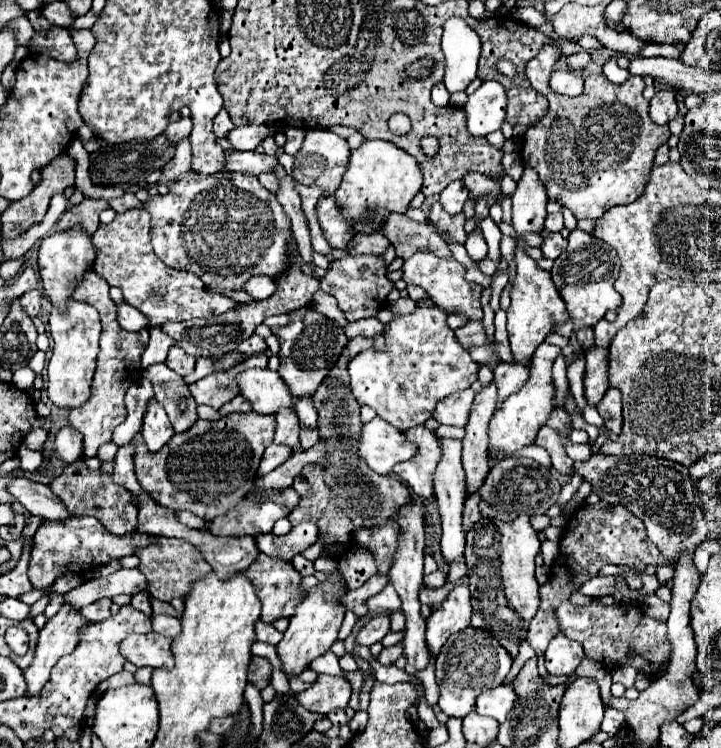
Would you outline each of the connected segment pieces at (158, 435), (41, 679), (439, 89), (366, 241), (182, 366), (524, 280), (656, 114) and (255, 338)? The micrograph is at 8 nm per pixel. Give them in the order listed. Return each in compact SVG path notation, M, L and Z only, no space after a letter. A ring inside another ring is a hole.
M151 399L151 403L147 405L141 435L151 453L157 453L175 435L165 409L155 399Z
M61 607L57 615L53 615L45 627L39 631L39 643L35 651L33 665L25 669L27 679L27 695L39 695L45 683L49 681L49 673L55 667L55 663L63 657L73 653L73 649L79 643L79 631L85 629L89 621L79 615L73 607Z
M439 83L439 85L435 85L435 87L433 87L431 101L433 101L435 105L449 105L449 91L445 89L445 85L443 85L443 83Z
M355 235L349 243L349 255L383 255L387 247L385 235Z
M175 345L175 347L169 349L169 355L167 355L167 359L165 359L165 365L167 365L169 369L173 369L177 375L185 377L185 375L193 373L195 361L197 361L197 359L195 359L193 355L181 351L181 347Z
M517 245L515 261L517 261L517 275L515 275L515 281L511 283L511 305L507 309L507 331L509 331L513 359L517 363L529 365L535 349L545 341L549 333L553 333L559 325L567 323L569 315L565 311L565 301L561 299L561 295L557 295L557 289L553 287L551 273L541 271L537 263L525 255L525 249L521 245Z
M675 89L659 91L651 99L651 109L649 109L651 121L657 125L667 125L675 115L677 115L677 101L675 101Z
M251 335L249 339L245 339L239 347L237 347L237 351L239 353L257 353L257 351L265 351L267 349L267 343L265 343L265 339L263 337L259 337L259 335Z

